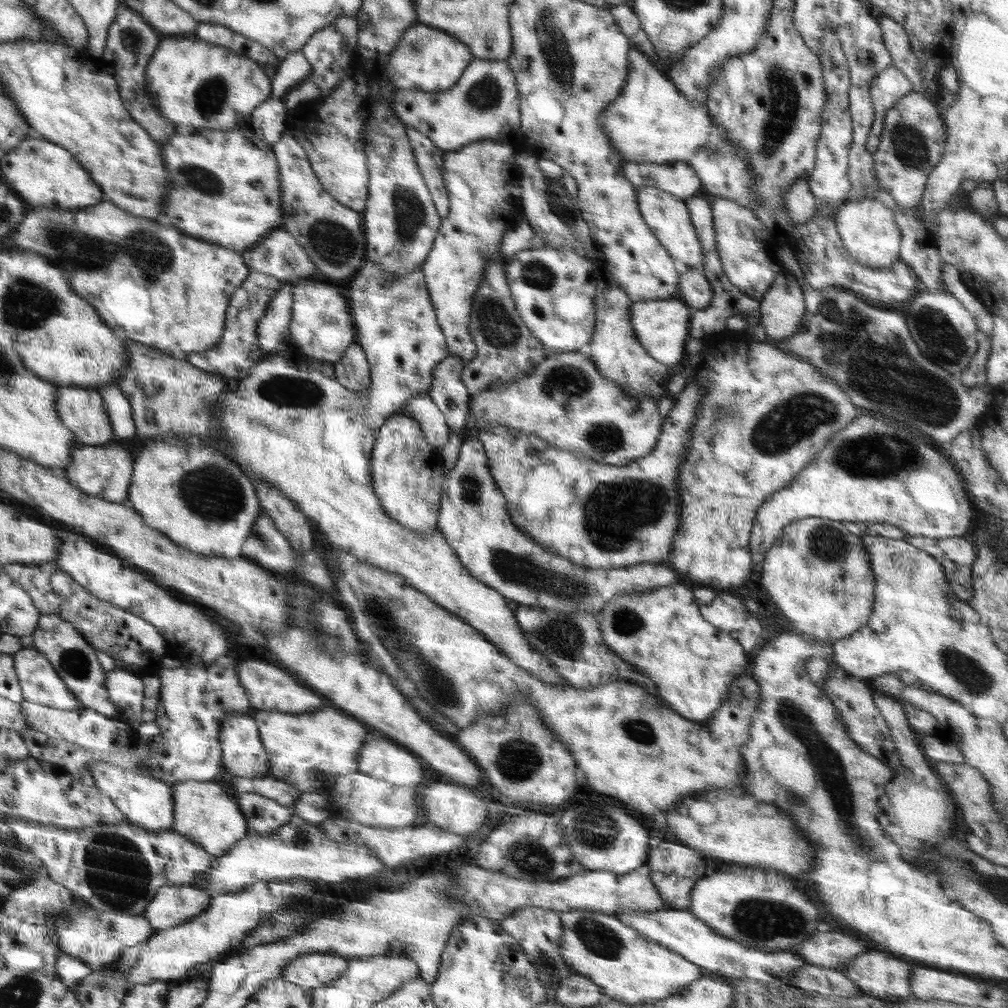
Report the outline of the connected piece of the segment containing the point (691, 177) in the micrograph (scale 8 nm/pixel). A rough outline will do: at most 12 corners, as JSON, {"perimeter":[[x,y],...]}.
{"perimeter":[[624,160],[637,188],[660,188],[682,199],[703,187],[686,162]]}

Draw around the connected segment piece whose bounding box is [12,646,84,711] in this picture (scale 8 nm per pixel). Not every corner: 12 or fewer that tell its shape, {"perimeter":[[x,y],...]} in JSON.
{"perimeter":[[33,646],[12,655],[22,698],[84,709]]}

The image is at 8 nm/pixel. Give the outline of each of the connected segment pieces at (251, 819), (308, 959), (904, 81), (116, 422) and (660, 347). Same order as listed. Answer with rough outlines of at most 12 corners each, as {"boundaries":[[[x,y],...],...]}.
{"boundaries":[[[254,792],[237,799],[249,829],[270,835],[292,811]],[[312,952],[292,960],[282,979],[310,990],[332,984],[345,957]],[[890,65],[870,82],[874,122],[866,150],[876,152],[884,116],[911,94],[912,83]],[[114,384],[96,387],[108,405],[115,439],[136,435],[132,407]],[[678,296],[633,302],[636,339],[670,369],[696,310]]]}

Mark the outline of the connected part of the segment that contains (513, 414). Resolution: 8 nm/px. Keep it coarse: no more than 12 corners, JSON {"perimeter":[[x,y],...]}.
{"perimeter":[[579,350],[470,395],[482,425],[614,466],[650,454],[663,421]]}

